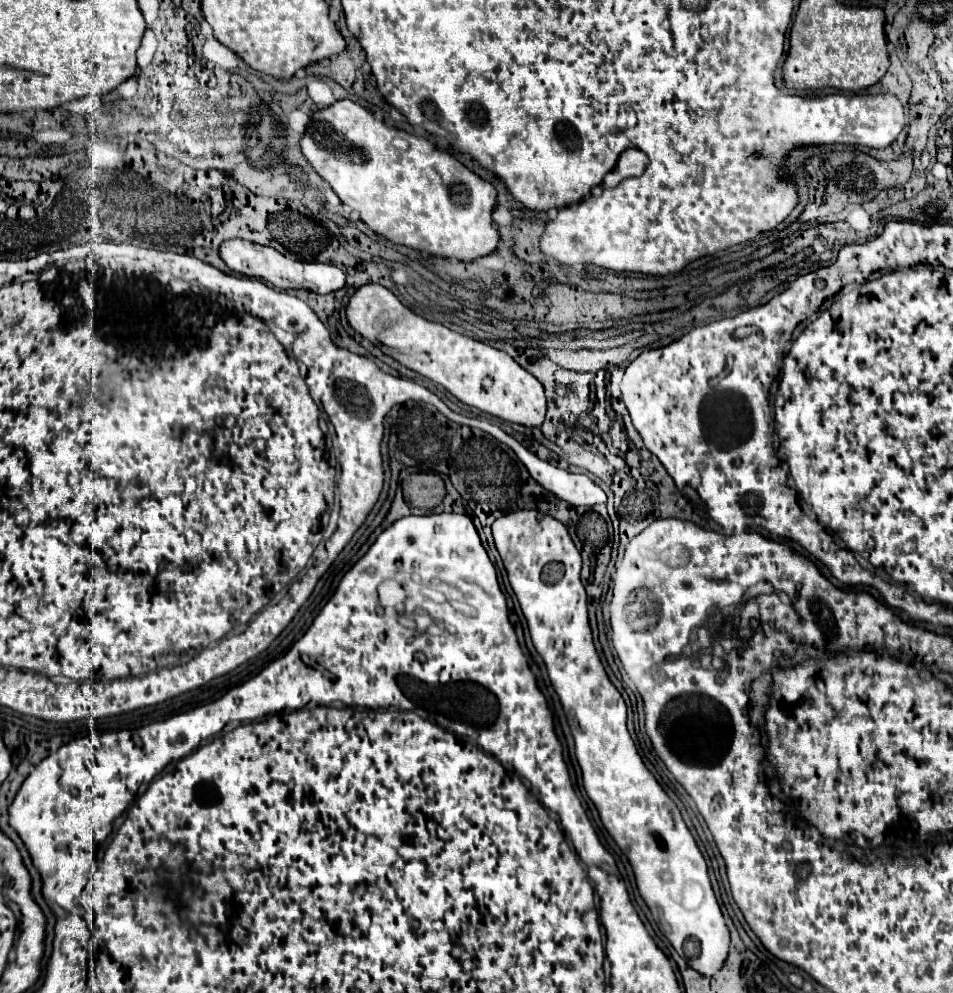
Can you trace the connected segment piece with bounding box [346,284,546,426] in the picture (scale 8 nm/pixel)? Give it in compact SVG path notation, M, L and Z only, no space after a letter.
M380 284L358 288L348 302L346 316L356 332L360 332L374 344L380 344L388 356L392 356L406 368L444 386L460 402L506 422L516 422L522 426L542 426L546 414L544 388L506 352L452 332L438 322L416 316L388 288Z

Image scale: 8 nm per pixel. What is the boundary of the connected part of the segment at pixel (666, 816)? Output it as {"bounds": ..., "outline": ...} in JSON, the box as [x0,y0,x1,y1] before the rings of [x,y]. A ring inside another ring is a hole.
{"bounds":[492,510,730,976],"outline":[[[518,510],[512,514],[500,516],[492,524],[492,534],[494,534],[496,548],[502,556],[504,568],[508,572],[510,586],[528,620],[528,630],[530,630],[534,648],[546,664],[548,678],[560,698],[566,720],[570,724],[570,732],[576,744],[576,758],[582,768],[582,780],[584,780],[588,798],[594,802],[604,828],[608,830],[608,834],[614,838],[618,848],[624,852],[624,856],[632,864],[638,892],[642,900],[648,904],[656,924],[660,922],[658,928],[662,930],[662,934],[670,940],[674,950],[680,956],[684,956],[686,962],[694,970],[698,970],[704,976],[718,972],[728,956],[730,932],[726,928],[724,916],[712,892],[706,860],[700,854],[688,826],[684,824],[678,806],[672,802],[672,798],[664,792],[664,788],[656,782],[656,778],[644,766],[634,746],[634,740],[630,738],[630,732],[626,728],[626,702],[622,694],[614,688],[614,684],[608,680],[606,670],[598,658],[590,622],[588,622],[586,590],[580,582],[582,556],[578,548],[574,546],[566,526],[560,520],[538,510]],[[688,938],[698,940],[700,950],[684,952],[684,942]]]}

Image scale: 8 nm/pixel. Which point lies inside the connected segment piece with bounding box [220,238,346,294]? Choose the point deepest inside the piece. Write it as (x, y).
(255, 261)

